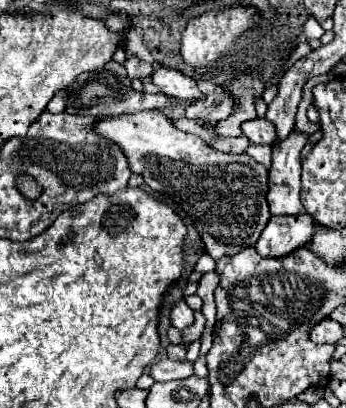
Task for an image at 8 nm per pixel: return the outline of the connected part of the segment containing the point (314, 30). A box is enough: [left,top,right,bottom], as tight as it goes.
[303,18,325,40]

